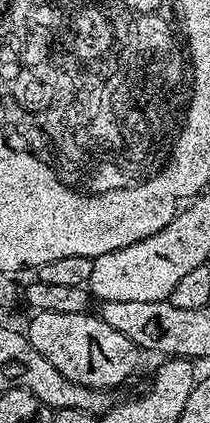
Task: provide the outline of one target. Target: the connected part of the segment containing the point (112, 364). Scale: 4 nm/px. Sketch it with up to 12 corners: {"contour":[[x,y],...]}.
{"contour":[[93,313],[32,316],[29,343],[63,377],[117,389],[139,349]]}

